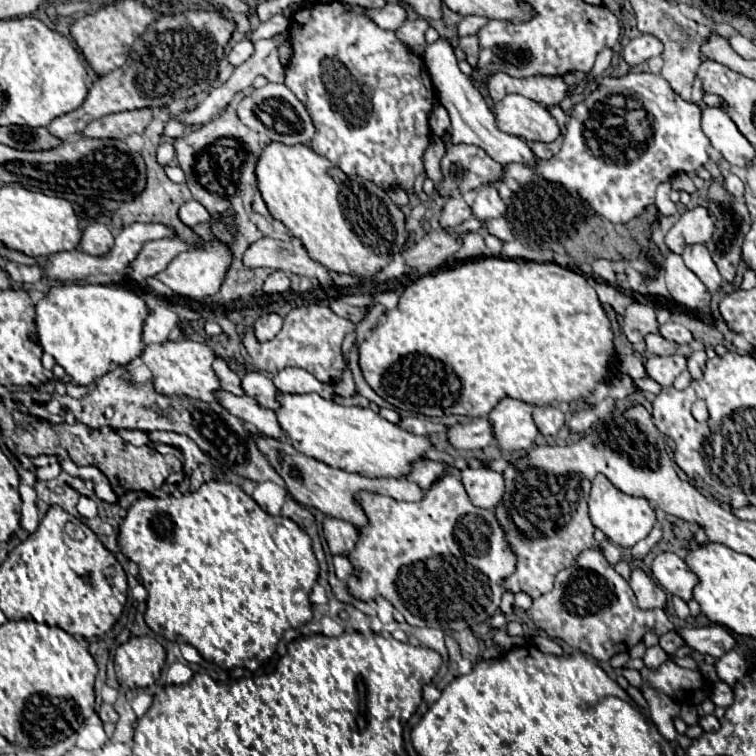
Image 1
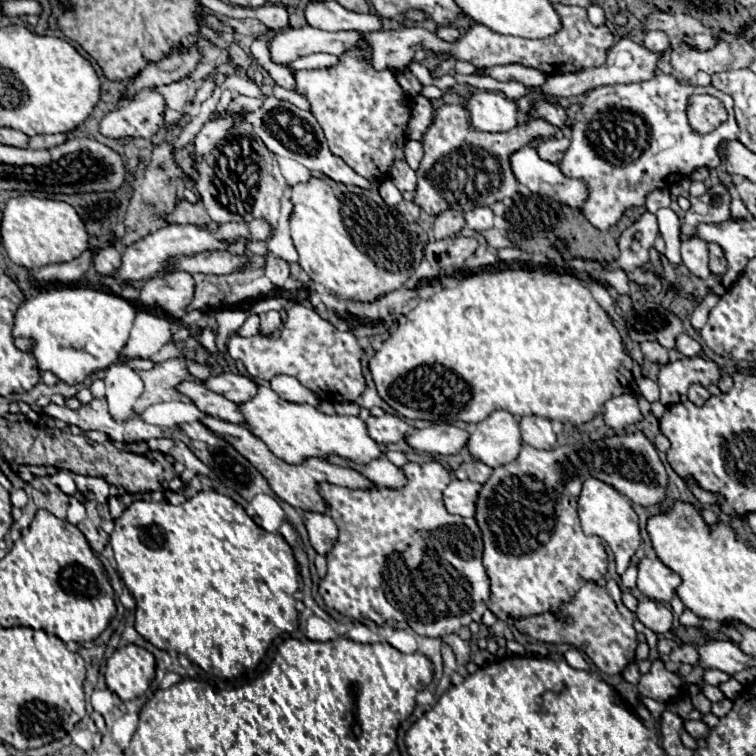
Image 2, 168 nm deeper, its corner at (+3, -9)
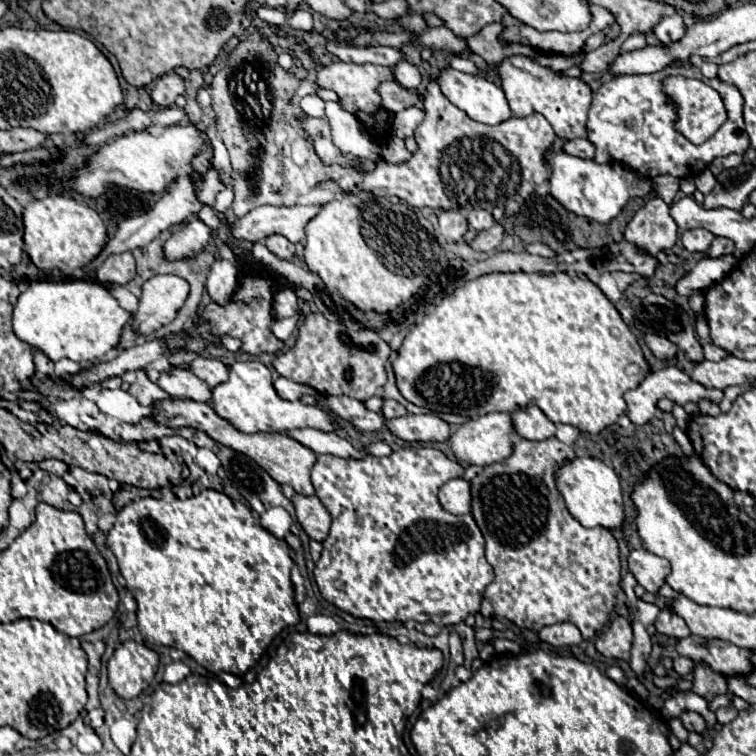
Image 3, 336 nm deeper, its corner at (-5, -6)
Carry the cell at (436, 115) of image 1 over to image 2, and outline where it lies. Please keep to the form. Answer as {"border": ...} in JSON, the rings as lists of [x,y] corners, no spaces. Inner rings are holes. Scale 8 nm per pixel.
{"border":[[[416,96],[412,100],[412,120],[408,120],[408,138],[420,140],[426,128],[430,126],[432,116],[434,116],[434,108],[430,100],[426,100],[424,96]]]}

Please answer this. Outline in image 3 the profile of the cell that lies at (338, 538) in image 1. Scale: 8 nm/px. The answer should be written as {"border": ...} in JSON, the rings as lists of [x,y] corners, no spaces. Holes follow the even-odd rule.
{"border":[[[294,495],[294,507],[296,507],[296,519],[304,527],[308,537],[316,541],[324,541],[330,533],[332,517],[328,509],[324,509],[322,501],[318,497]]]}

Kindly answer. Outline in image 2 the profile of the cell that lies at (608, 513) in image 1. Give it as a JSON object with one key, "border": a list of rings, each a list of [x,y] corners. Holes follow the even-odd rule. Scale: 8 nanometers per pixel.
{"border":[[[588,478],[588,480],[584,480],[582,492],[578,496],[578,516],[580,516],[584,534],[596,534],[608,542],[608,546],[612,548],[612,552],[616,556],[616,572],[618,572],[618,576],[622,576],[626,572],[626,568],[630,566],[632,554],[640,546],[638,516],[632,510],[630,502],[624,500],[624,496],[620,492],[616,492],[616,488],[612,488],[610,484],[596,480],[596,478]]]}

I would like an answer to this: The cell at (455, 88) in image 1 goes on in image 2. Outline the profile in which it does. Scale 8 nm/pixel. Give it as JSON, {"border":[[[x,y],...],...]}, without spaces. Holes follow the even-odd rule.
{"border":[[[526,146],[512,154],[512,170],[520,184],[540,196],[550,196],[560,204],[582,210],[588,200],[588,188],[582,180],[568,178],[560,172],[558,164],[546,162],[538,156],[536,148]]]}

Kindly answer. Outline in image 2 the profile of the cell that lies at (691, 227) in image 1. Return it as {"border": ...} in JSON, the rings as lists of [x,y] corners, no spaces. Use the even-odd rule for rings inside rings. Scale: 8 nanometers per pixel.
{"border":[[[724,184],[710,186],[704,196],[690,198],[692,206],[684,216],[682,224],[682,240],[694,236],[696,226],[700,222],[724,222],[730,218],[730,192]],[[718,194],[718,202],[716,202]]]}

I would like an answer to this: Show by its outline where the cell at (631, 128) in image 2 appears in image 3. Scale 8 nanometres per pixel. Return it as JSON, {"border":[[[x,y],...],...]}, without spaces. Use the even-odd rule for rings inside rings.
{"border":[[[672,65],[654,75],[614,77],[594,93],[590,113],[588,113],[588,141],[596,147],[596,155],[594,155],[596,163],[618,161],[648,179],[654,179],[658,175],[688,179],[702,173],[716,157],[728,157],[732,153],[742,155],[750,147],[750,139],[744,129],[742,109],[744,109],[744,99],[734,85],[722,83],[720,79],[704,79],[700,69],[692,65]],[[670,75],[684,75],[684,77],[706,81],[706,85],[714,87],[720,93],[724,105],[728,105],[726,125],[720,127],[702,145],[692,145],[676,129],[678,107],[670,103],[662,91],[662,81]]]}

